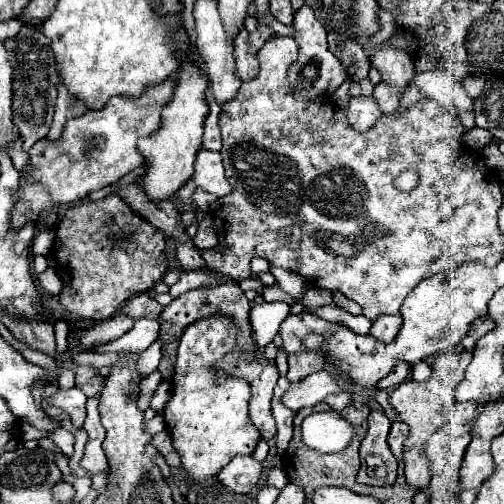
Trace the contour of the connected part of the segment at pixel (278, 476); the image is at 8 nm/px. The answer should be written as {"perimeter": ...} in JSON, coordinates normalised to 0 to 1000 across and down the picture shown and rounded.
{"perimeter":[[[540,929],[540,933],[532,933],[528,952],[520,956],[520,964],[544,964],[544,968],[552,968],[552,972],[560,972],[567,960],[571,960],[571,944],[567,944],[567,937],[563,937],[560,929]]]}

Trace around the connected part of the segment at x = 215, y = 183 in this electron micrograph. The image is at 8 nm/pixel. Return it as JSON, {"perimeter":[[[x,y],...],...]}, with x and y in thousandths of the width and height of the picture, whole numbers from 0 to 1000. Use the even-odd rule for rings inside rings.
{"perimeter":[[[397,298],[389,313],[389,341],[385,341],[385,361],[389,369],[429,385],[429,389],[448,389],[460,381],[460,369],[448,357],[440,313],[433,302],[417,298]]]}

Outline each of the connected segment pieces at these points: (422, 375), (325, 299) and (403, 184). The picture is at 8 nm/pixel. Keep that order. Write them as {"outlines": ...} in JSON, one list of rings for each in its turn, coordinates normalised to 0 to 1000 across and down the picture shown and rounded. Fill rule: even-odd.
{"outlines":[[[[825,718],[817,726],[817,754],[821,758],[845,758],[853,750],[853,726],[845,718]]],[[[611,571],[603,583],[599,583],[599,595],[591,595],[599,607],[603,607],[603,615],[611,615],[611,619],[623,619],[623,615],[631,615],[631,611],[639,611],[639,607],[655,607],[655,603],[663,603],[659,599],[659,583],[651,579],[651,575],[639,575],[639,571]]],[[[821,337],[798,341],[798,345],[786,353],[782,369],[794,373],[794,377],[817,377],[817,373],[825,369],[825,341],[821,341]]]]}

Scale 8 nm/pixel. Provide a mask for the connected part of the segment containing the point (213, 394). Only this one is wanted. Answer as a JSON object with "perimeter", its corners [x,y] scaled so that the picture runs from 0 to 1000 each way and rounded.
{"perimeter":[[[421,623],[381,639],[353,687],[349,738],[341,746],[341,790],[325,810],[329,845],[345,873],[345,889],[361,909],[361,929],[417,976],[433,968],[429,940],[468,901],[504,897],[516,853],[492,825],[496,762],[484,750],[429,734],[425,722],[468,690],[472,647],[448,623]]]}

